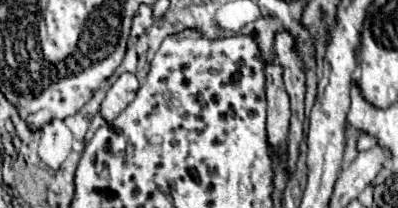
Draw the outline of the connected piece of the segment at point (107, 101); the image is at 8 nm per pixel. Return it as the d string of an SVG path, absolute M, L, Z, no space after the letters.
M122 73L102 101L102 109L100 109L102 117L106 121L116 119L120 111L126 109L126 105L134 99L136 91L138 91L138 79L132 73Z

